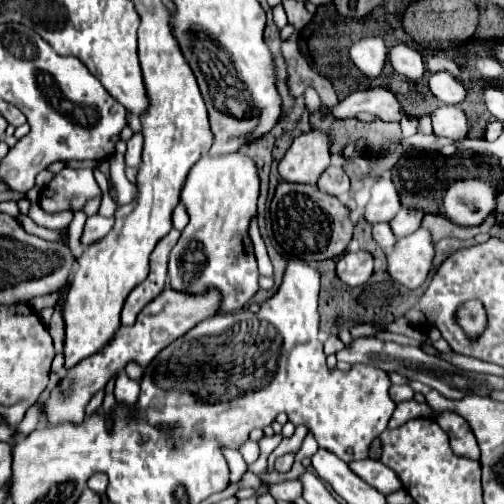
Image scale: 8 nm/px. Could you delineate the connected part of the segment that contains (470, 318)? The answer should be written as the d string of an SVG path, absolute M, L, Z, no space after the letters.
M480 300L466 302L458 312L458 324L464 328L466 334L470 334L470 339L480 334L486 328L486 312L482 302Z

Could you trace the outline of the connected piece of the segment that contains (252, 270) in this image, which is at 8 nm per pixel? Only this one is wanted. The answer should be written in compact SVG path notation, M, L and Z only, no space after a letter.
M226 154L226 156L204 156L192 170L180 192L180 202L186 206L190 216L188 226L182 230L180 240L170 252L168 278L170 288L190 294L200 294L208 288L218 288L222 292L222 312L240 310L258 292L258 266L254 258L254 246L248 236L250 218L256 214L256 200L260 194L260 176L256 162L246 154Z

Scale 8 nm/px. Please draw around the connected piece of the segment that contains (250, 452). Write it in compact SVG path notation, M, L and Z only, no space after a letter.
M248 440L246 444L242 444L242 446L240 446L240 454L244 456L246 464L252 464L252 462L256 462L256 460L258 460L258 456L260 456L260 446L258 446L256 442Z

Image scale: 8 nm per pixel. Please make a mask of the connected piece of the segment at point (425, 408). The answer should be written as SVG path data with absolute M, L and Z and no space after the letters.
M414 399L400 402L388 422L388 428L402 426L411 419L432 416L433 412L427 403L418 403Z

